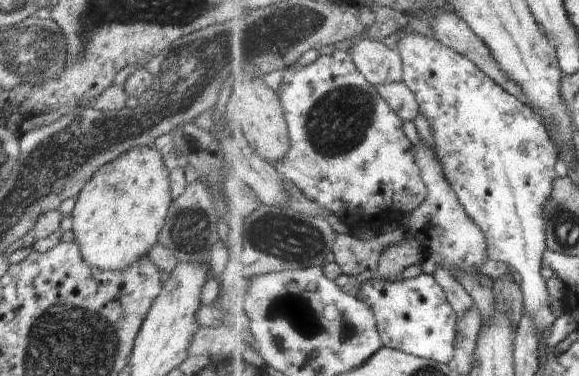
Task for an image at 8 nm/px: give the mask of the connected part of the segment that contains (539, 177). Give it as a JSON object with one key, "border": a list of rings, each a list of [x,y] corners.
{"border":[[[405,33],[398,49],[404,57],[404,82],[416,94],[422,115],[426,115],[426,119],[432,123],[436,149],[447,178],[470,217],[486,234],[489,257],[496,262],[506,262],[513,271],[521,274],[525,309],[534,317],[534,323],[545,341],[544,333],[548,333],[557,319],[550,308],[547,280],[542,275],[544,257],[549,249],[545,209],[559,177],[556,165],[561,158],[549,129],[528,103],[504,89],[465,54],[444,45],[438,38]]]}

